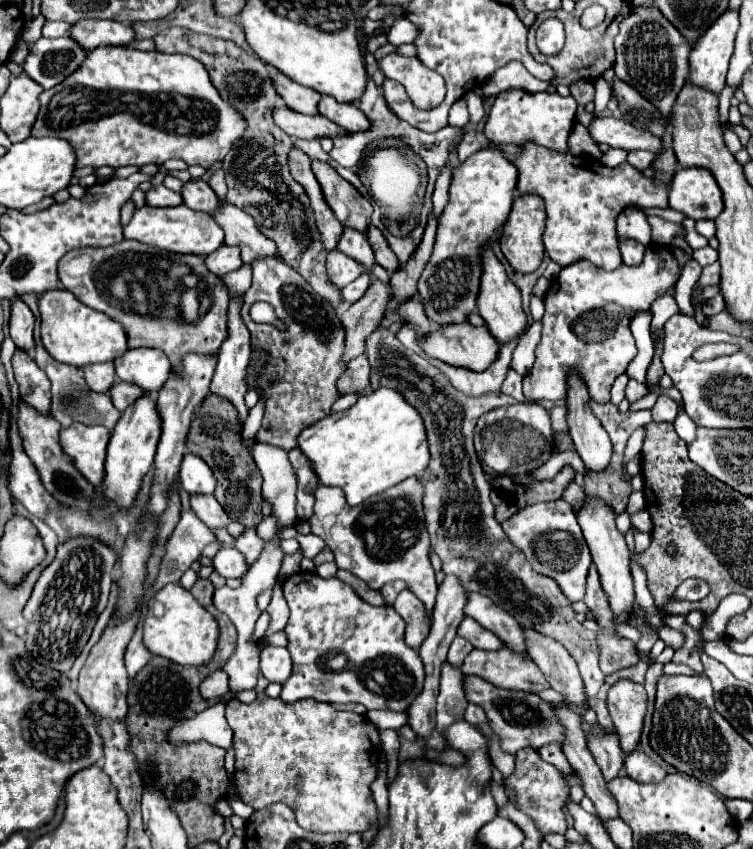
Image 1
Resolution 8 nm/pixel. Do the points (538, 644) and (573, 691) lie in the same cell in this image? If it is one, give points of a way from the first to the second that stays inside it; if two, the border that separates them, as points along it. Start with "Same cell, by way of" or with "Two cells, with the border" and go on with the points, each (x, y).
Same cell, by way of (554, 669)

